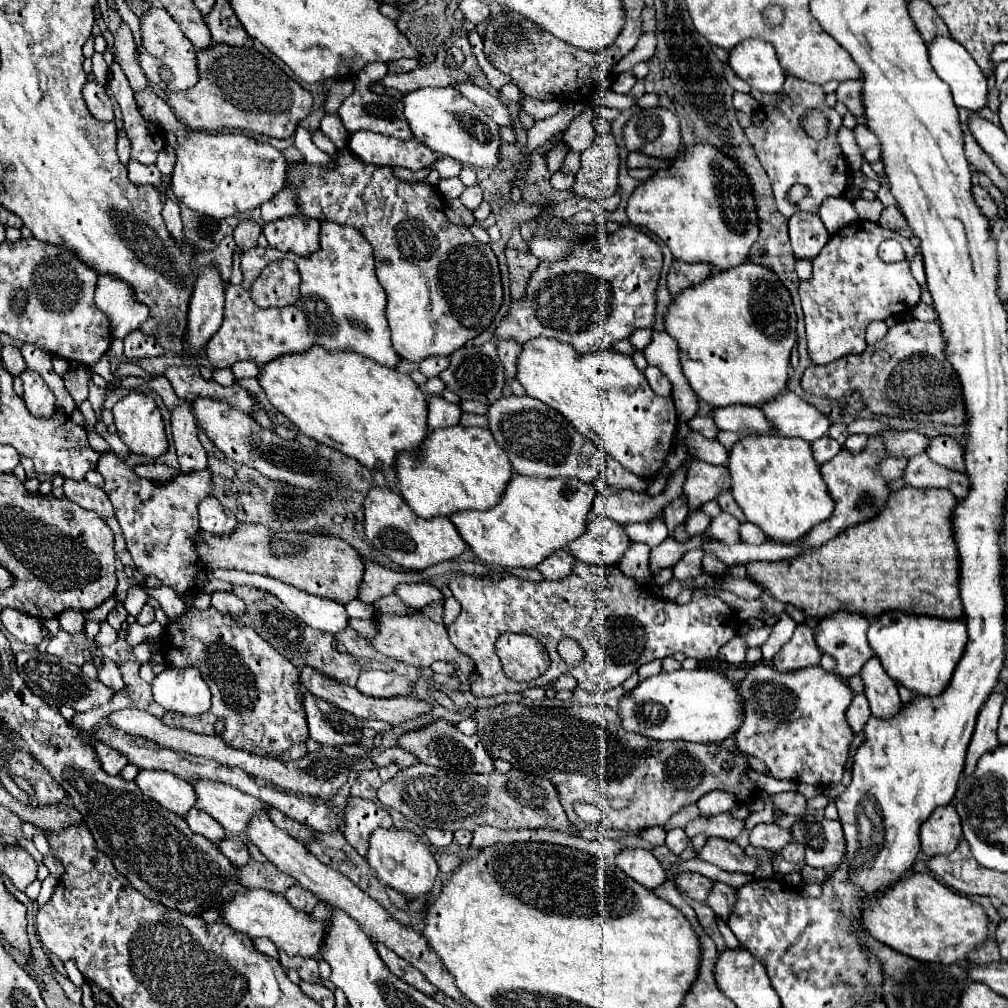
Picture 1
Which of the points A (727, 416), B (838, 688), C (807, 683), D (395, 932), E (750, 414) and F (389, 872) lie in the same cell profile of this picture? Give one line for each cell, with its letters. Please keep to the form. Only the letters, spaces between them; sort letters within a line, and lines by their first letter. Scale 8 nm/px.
A E
B C
D
F

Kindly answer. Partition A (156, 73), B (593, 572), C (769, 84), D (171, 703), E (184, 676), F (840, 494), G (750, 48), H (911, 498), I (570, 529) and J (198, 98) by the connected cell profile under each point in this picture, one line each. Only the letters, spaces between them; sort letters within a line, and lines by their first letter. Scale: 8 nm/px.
A
B
C G
D E
F
H
I
J

